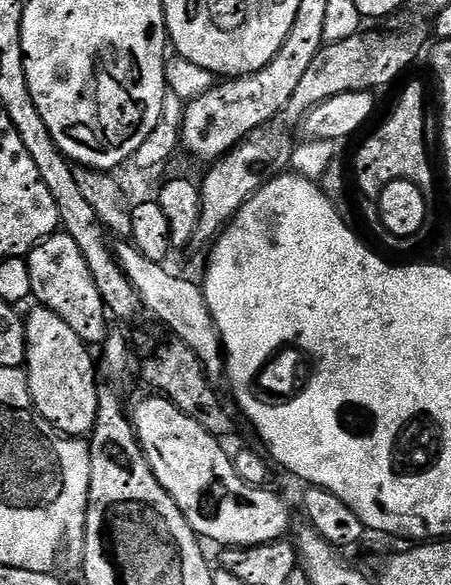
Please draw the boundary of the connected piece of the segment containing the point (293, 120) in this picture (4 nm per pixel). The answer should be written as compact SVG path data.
M414 26L403 34L359 32L339 42L323 45L316 60L312 60L308 72L304 72L296 92L292 92L292 100L288 100L283 108L280 122L286 126L297 127L309 110L332 96L340 96L353 90L370 90L374 86L386 86L389 82L396 81L417 60L425 42L425 32Z

